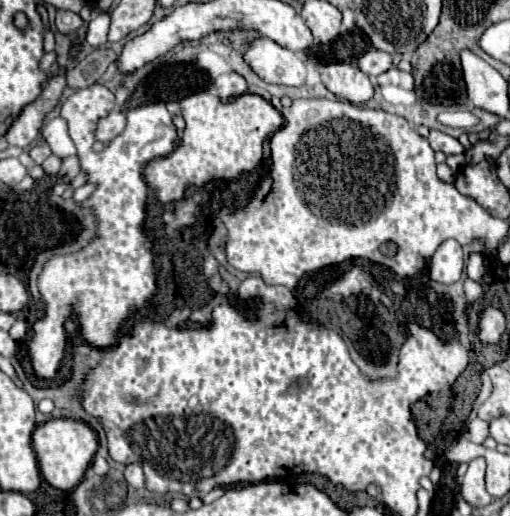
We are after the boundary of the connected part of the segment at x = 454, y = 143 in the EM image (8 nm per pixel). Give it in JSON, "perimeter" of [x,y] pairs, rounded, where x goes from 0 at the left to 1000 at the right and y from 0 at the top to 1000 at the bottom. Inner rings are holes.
{"perimeter":[[[843,252],[839,275],[843,275],[843,283],[847,283],[851,295],[871,295],[875,302],[882,302],[882,298],[910,298],[906,279],[894,267],[886,267],[886,264],[871,260],[871,256]]]}

